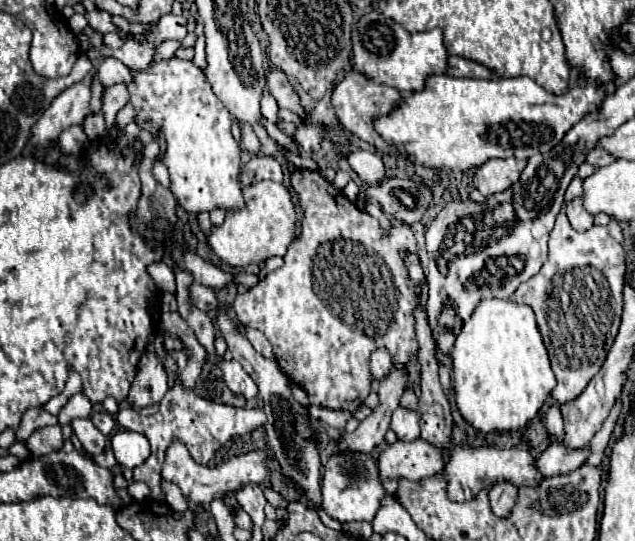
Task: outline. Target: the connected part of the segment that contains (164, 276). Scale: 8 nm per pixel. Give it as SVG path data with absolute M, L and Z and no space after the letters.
M160 261L160 263L150 263L148 265L148 275L152 277L152 281L156 283L156 287L162 293L176 293L176 283L174 283L174 273L172 269Z

